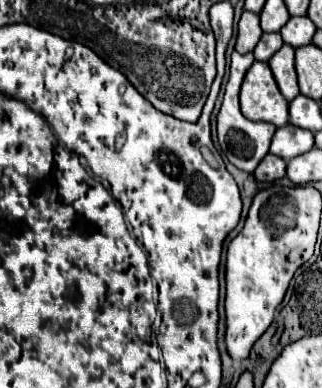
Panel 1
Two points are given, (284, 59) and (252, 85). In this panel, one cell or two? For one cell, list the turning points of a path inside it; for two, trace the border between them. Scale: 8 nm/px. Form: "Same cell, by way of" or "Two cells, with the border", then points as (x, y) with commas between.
Two cells, with the border (268, 63), (275, 82), (277, 82), (279, 87), (279, 92), (289, 103)

